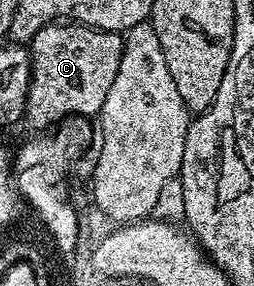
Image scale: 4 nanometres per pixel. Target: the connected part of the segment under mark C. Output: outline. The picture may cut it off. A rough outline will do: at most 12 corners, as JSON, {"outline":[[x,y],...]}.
{"outline":[[76,22],[31,42],[25,116],[96,117],[127,56],[122,33]]}

